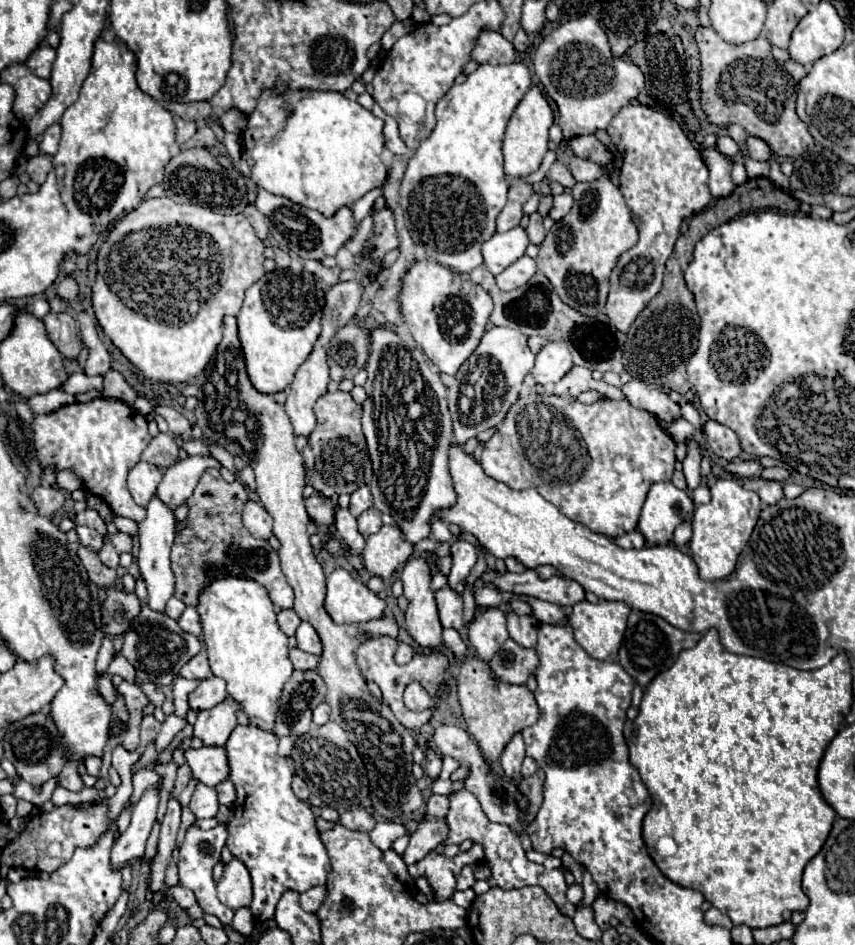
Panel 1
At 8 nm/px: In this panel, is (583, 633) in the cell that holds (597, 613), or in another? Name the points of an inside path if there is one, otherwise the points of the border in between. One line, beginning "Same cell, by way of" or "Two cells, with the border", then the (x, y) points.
Same cell, by way of (592, 630)

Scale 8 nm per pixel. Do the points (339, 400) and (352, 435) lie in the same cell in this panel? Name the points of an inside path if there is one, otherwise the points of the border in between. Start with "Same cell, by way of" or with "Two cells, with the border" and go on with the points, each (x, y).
Same cell, by way of (341, 418)

